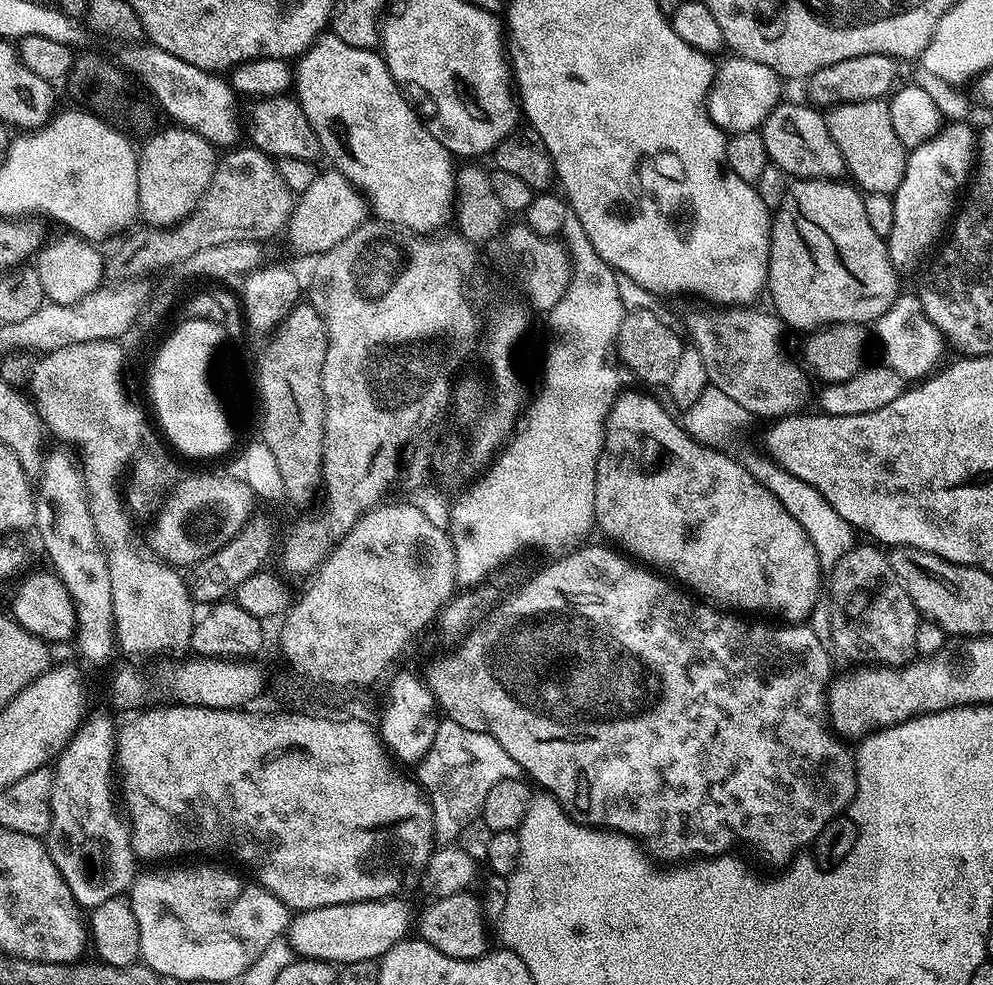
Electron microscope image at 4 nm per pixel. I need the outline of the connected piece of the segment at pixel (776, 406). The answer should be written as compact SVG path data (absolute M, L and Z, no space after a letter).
M722 306L708 311L712 312L690 313L684 324L692 335L690 344L702 356L709 385L734 398L752 418L779 418L807 409L808 399L814 396L813 381L788 357L784 349L786 325L775 311L759 312L756 306Z

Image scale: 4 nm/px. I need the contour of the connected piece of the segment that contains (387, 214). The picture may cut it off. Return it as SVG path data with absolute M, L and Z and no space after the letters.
M321 34L311 46L299 57L294 64L294 96L300 101L302 110L306 114L306 122L310 122L310 126L314 130L314 134L318 134L318 142L320 143L320 151L325 157L332 159L331 167L335 171L345 176L349 183L353 185L364 197L371 215L375 219L393 226L399 226L407 231L417 234L436 234L441 231L440 228L444 223L451 221L454 216L454 205L456 202L456 172L452 163L454 157L451 152L446 150L446 146L442 146L442 142L438 142L438 138L434 138L434 134L430 134L427 123L422 119L421 113L410 103L409 97L405 95L396 79L390 74L388 64L384 60L383 55L379 51L370 48L359 48L358 46L346 46L346 42L342 42L342 38L331 34Z

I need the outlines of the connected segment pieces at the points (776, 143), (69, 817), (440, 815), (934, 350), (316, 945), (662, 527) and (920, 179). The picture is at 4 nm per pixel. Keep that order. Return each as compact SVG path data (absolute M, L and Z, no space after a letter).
M781 102L764 119L762 135L766 142L769 161L777 164L789 177L802 180L840 180L845 175L844 159L830 138L828 121L823 111L807 103Z
M89 715L54 761L50 798L52 821L46 837L48 853L54 866L58 866L66 886L70 886L70 894L84 910L98 907L102 902L106 902L106 898L127 893L138 875L138 858L132 852L130 830L122 821L117 807L115 810L112 806L117 731L117 727L114 724L112 726L110 717Z
M497 741L496 752L452 752L452 748L444 748L444 752L448 752L448 760L440 760L440 764L448 764L448 768L444 768L444 784L436 784L436 792L427 788L428 784L423 789L432 807L433 837L437 843L450 844L457 841L462 829L481 813L488 786L500 780L517 780L523 772Z
M897 295L894 303L886 310L886 314L882 314L876 319L874 336L875 339L876 336L880 339L880 348L884 351L883 363L903 378L916 380L931 373L941 363L941 361L939 362L940 355L943 354L944 348L946 349L946 341L937 328L926 318L915 295L904 295Z
M403 899L367 900L353 904L335 904L296 912L286 929L286 941L297 957L309 960L329 960L343 966L376 960L388 952L408 932L408 908Z
M621 391L608 412L608 421L604 423L604 439L600 445L600 457L596 463L596 481L594 482L595 527L606 539L613 540L613 542L608 542L627 553L633 561L639 562L657 573L667 574L673 581L681 580L685 584L681 585L689 593L699 597L701 601L719 606L724 610L735 610L740 614L769 612L772 616L781 616L779 618L781 621L790 624L807 621L807 616L811 614L812 607L816 604L816 595L819 592L821 595L822 592L822 567L820 558L815 552L815 546L807 537L806 530L786 512L785 506L778 502L778 498L766 486L760 485L739 459L736 458L735 460L730 455L732 454L727 451L698 443L686 431L683 423L677 417L675 420L654 397L647 396L644 392Z
M945 123L930 142L909 151L902 186L894 194L894 230L886 237L888 257L897 270L903 269L903 264L914 263L932 243L935 245L953 215L958 200L955 192L961 191L963 182L965 185L974 154L976 140L969 124Z

